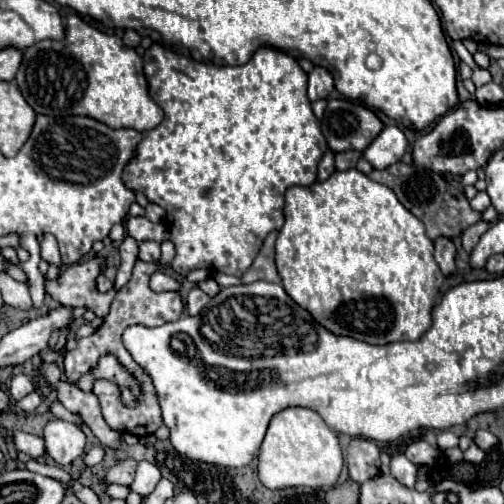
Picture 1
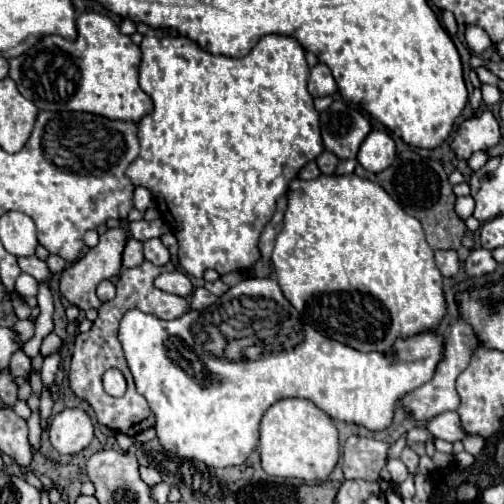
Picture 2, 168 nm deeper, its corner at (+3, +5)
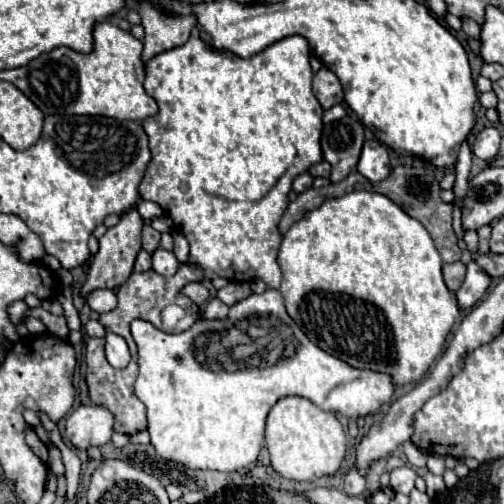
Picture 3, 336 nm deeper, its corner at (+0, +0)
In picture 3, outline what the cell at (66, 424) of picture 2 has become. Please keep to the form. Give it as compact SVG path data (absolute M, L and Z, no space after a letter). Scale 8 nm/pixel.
M80 405L70 413L64 427L64 439L78 449L100 447L112 437L114 419L106 407Z

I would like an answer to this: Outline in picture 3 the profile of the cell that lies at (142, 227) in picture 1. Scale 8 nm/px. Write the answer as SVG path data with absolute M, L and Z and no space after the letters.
M144 225L144 229L142 229L142 249L148 251L148 253L154 253L158 243L160 243L160 233L154 231L150 225Z

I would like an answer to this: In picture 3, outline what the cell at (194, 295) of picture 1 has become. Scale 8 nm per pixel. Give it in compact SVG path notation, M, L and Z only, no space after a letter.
M210 299L206 303L206 309L204 309L204 317L206 319L226 319L228 315L228 305L224 305L220 299Z

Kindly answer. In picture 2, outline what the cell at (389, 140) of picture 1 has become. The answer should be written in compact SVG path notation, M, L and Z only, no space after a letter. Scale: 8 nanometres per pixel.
M373 130L363 140L357 162L369 172L383 172L395 158L395 142L383 130Z

